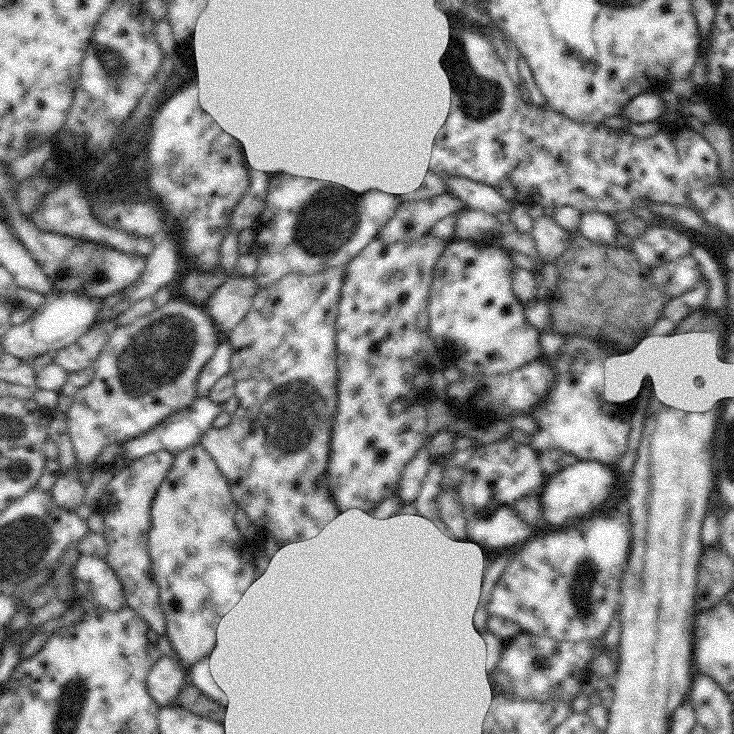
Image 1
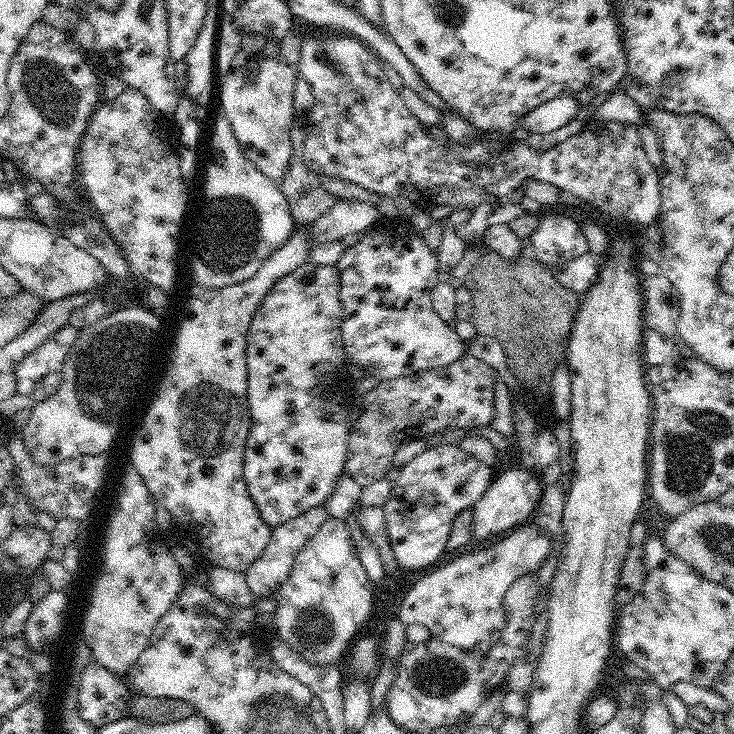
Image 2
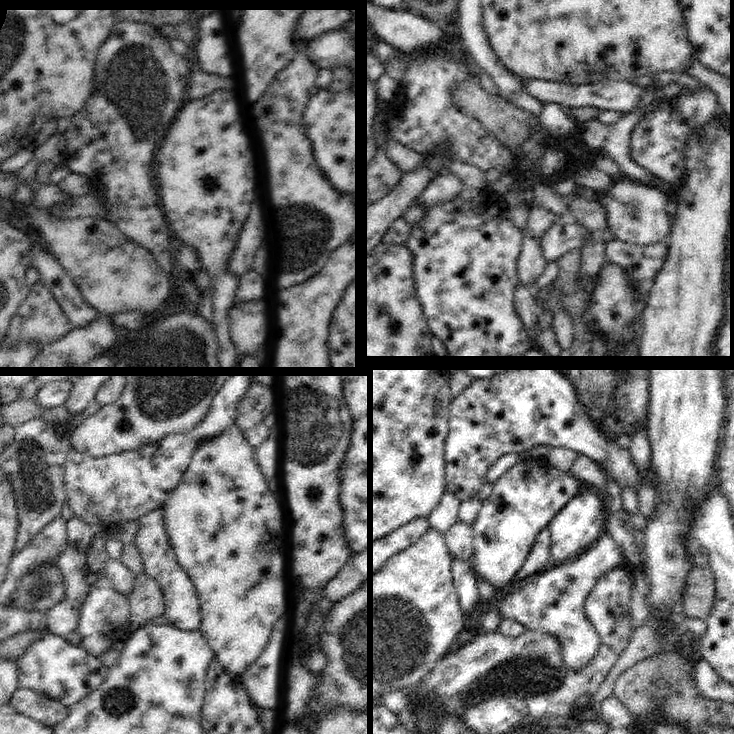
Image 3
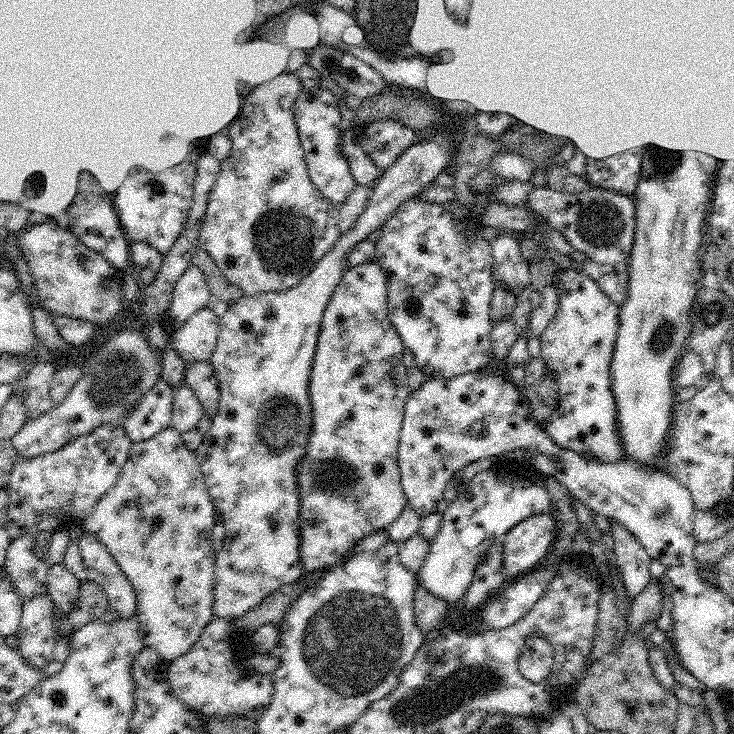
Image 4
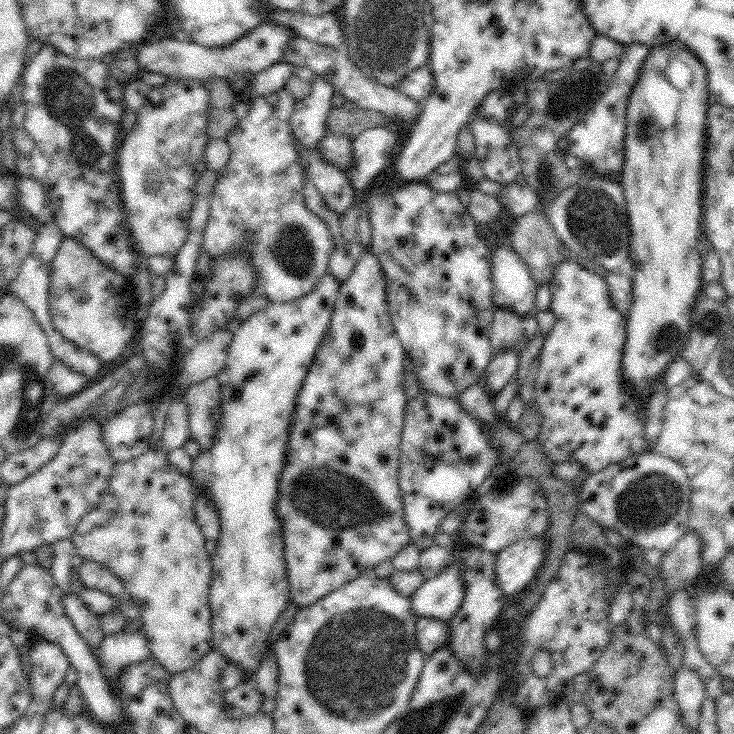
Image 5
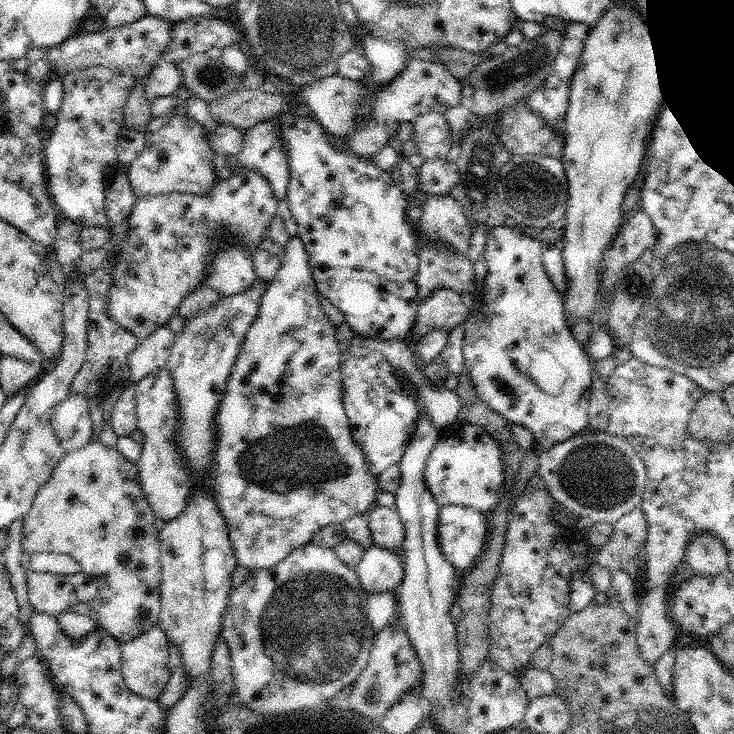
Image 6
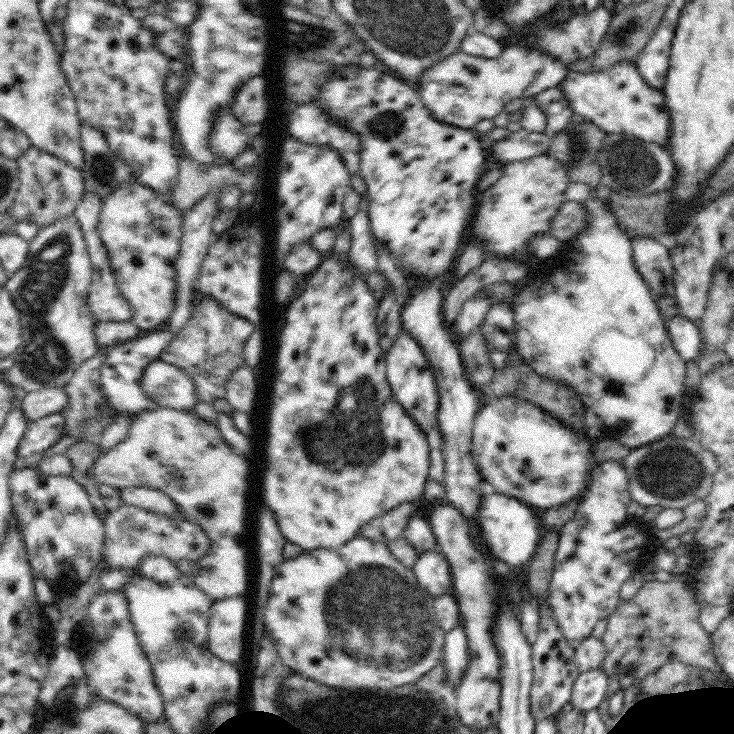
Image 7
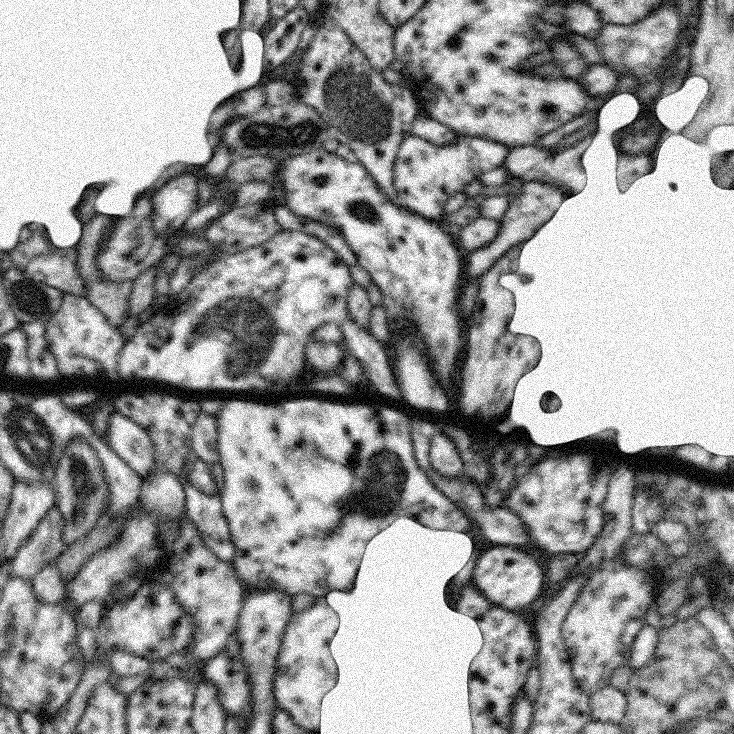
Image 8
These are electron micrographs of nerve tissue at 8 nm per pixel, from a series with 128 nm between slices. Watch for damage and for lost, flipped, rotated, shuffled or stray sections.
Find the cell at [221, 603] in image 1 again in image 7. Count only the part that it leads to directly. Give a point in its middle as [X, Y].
[183, 457]

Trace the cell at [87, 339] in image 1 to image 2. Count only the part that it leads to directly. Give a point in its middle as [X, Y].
[48, 359]

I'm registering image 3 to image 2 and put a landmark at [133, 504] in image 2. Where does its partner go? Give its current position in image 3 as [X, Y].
[259, 514]

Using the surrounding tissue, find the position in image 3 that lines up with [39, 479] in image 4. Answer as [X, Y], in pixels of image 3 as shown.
[97, 480]

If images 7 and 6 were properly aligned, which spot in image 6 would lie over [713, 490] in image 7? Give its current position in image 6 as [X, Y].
[637, 494]

